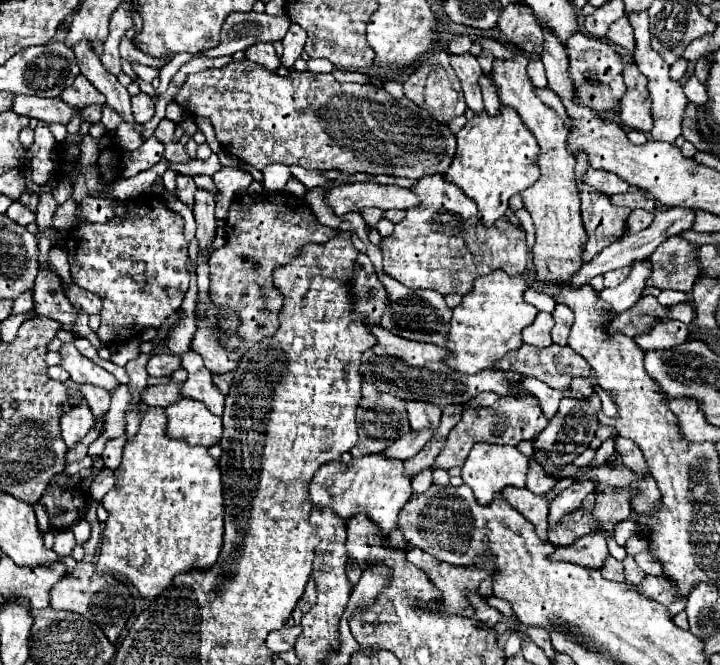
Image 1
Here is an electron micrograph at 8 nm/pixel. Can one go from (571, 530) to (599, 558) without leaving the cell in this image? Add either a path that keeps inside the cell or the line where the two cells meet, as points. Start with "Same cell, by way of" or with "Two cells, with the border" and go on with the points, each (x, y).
Two cells, with the border (556, 547), (558, 545), (564, 546), (574, 544), (574, 541), (578, 540), (581, 536), (586, 536), (599, 531)

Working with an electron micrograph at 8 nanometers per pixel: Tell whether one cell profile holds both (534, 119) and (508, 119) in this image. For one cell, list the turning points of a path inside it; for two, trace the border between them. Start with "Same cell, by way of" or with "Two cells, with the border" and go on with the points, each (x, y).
Two cells, with the border (504, 105), (515, 109), (519, 113), (525, 126), (537, 139), (540, 146), (540, 154), (536, 157), (536, 163), (539, 165), (540, 174)

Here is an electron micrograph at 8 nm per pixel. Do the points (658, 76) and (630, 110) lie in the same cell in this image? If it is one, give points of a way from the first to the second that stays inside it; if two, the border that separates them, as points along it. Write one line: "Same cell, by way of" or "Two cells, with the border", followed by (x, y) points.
Two cells, with the border (632, 60), (635, 61), (636, 67), (648, 78), (647, 88), (651, 97), (651, 114), (654, 122), (653, 129), (648, 135)

